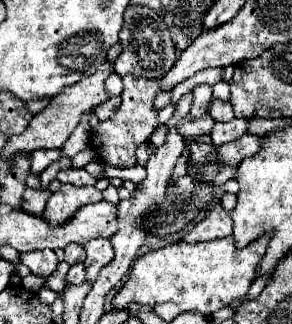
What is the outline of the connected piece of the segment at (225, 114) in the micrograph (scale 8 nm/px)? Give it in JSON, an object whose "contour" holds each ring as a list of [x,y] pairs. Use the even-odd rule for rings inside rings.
{"contour":[[[212,97],[212,105],[210,105],[210,117],[214,121],[232,121],[234,119],[234,111],[232,111],[232,105],[228,101],[222,101],[222,99],[216,99]]]}

